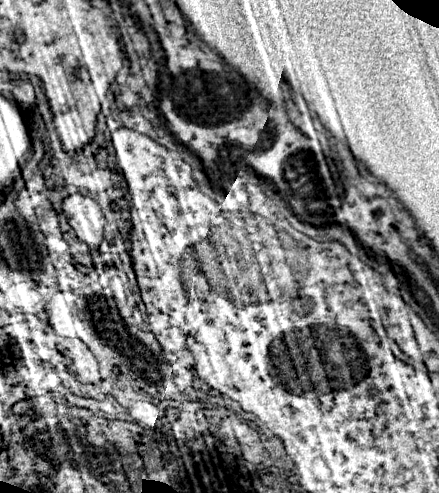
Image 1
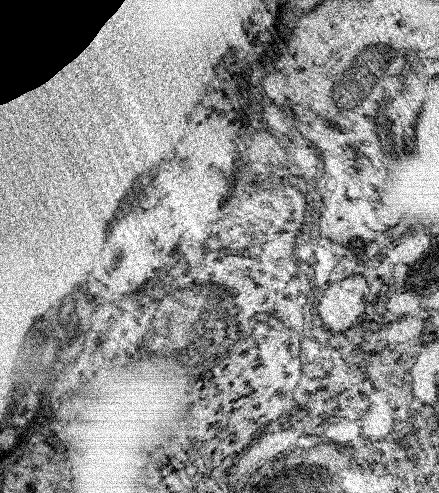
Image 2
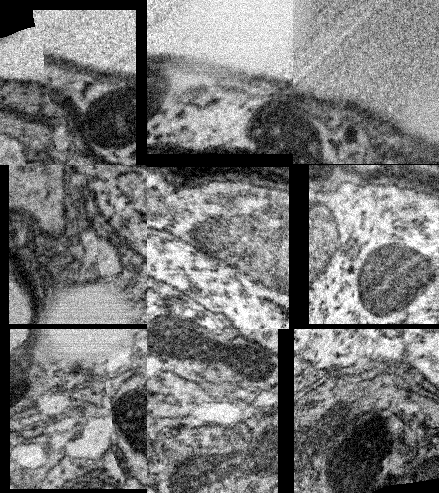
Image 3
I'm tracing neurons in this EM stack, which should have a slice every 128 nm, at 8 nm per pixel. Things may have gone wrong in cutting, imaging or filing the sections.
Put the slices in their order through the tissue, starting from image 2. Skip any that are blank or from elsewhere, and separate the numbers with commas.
2, 1, 3

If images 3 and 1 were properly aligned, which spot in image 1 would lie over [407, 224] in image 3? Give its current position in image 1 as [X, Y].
[370, 319]

